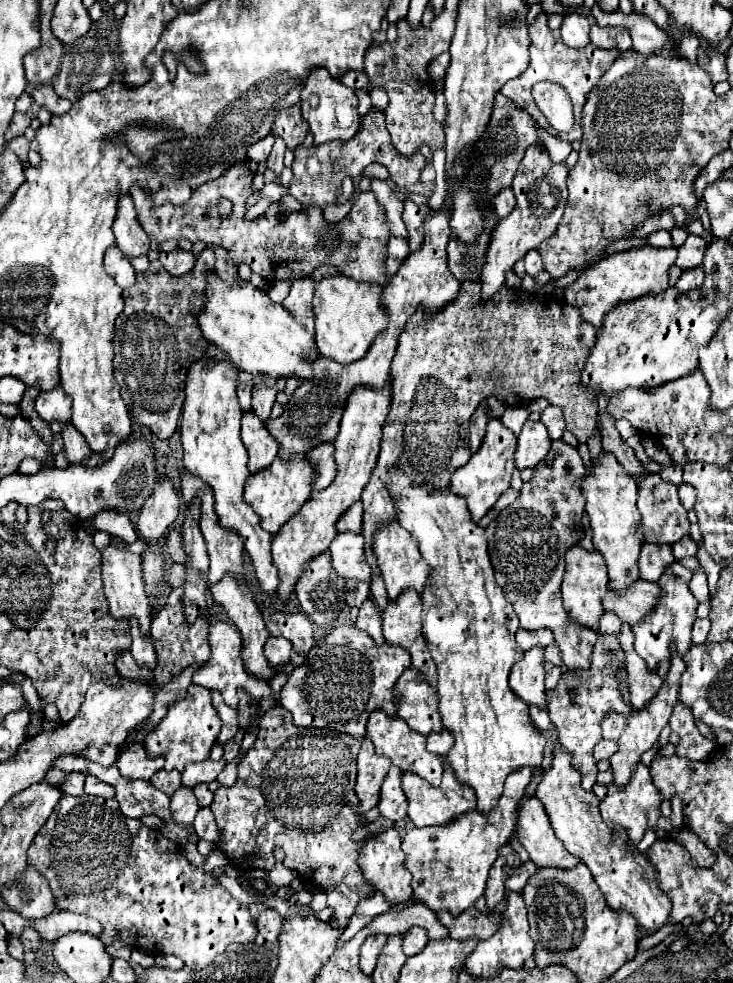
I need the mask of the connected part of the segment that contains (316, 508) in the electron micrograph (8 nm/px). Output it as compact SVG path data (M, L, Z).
M386 383L384 389L356 389L350 393L344 409L344 417L340 421L340 433L334 439L334 459L338 465L338 473L334 481L318 491L310 501L304 503L304 507L284 525L274 541L272 541L272 561L278 567L280 585L276 595L286 603L296 587L296 577L300 577L300 569L304 569L306 561L316 557L316 553L328 551L330 543L338 535L336 521L340 515L360 499L362 489L366 487L370 473L376 465L378 451L380 451L380 439L382 439L382 423L388 415L388 403L390 403L390 383Z

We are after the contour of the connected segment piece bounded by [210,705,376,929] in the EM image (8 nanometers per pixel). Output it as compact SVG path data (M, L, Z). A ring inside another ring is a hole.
M276 705L264 713L254 745L246 751L244 759L240 759L236 783L232 787L220 787L214 791L214 801L210 805L220 833L216 847L234 867L240 867L240 861L248 861L250 867L272 869L276 863L274 849L280 847L284 851L284 865L306 877L306 885L310 885L310 889L322 887L322 891L328 895L328 907L334 911L330 925L336 925L336 929L344 929L348 925L348 919L354 915L360 899L376 893L368 883L364 883L358 867L358 853L374 835L360 841L352 839L360 827L368 825L368 821L364 821L358 813L360 799L354 793L358 749L360 741L346 733L316 727L296 727L290 713Z

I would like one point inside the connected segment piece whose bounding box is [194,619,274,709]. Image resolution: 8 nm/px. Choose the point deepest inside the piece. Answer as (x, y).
(224, 671)

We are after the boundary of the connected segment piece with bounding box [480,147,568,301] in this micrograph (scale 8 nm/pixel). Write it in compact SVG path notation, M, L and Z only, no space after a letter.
M532 147L526 151L518 167L518 173L512 181L516 207L508 217L498 221L486 251L486 263L480 273L482 301L490 299L504 285L506 273L514 267L516 261L520 261L530 249L538 249L538 245L556 231L556 225L564 213L564 205L568 197L566 175L568 175L568 167L564 163L552 163L546 151L538 147Z

